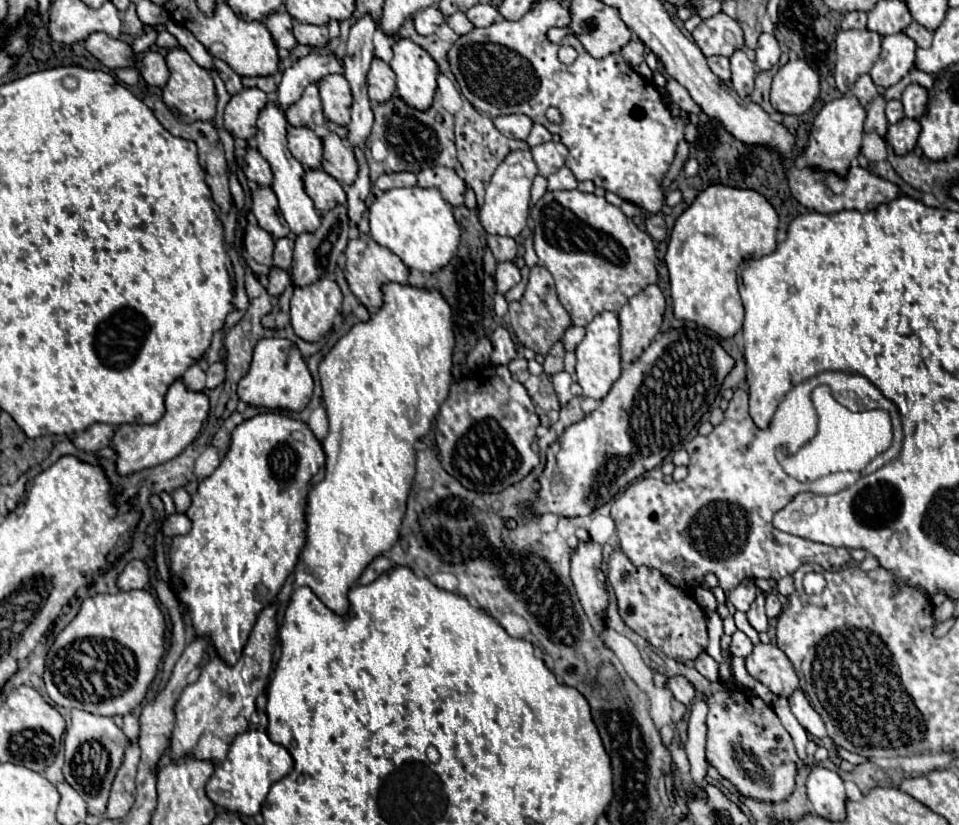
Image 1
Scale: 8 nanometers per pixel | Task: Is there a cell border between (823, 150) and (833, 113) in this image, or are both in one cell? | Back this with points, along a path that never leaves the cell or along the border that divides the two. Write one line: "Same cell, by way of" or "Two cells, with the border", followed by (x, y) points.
Same cell, by way of (826, 132)

